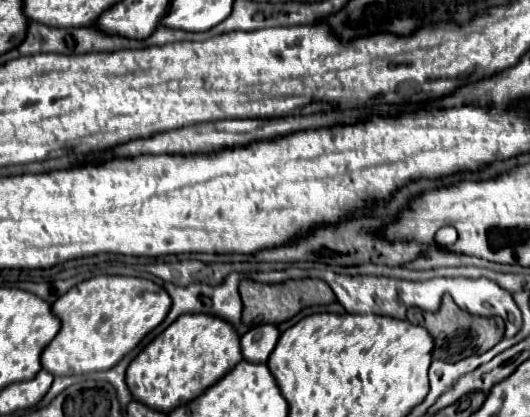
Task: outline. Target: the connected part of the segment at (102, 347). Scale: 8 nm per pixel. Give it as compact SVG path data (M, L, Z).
M95 276L73 286L53 306L61 320L59 334L41 354L41 364L53 376L109 370L127 356L169 314L171 298L163 286L129 276Z

